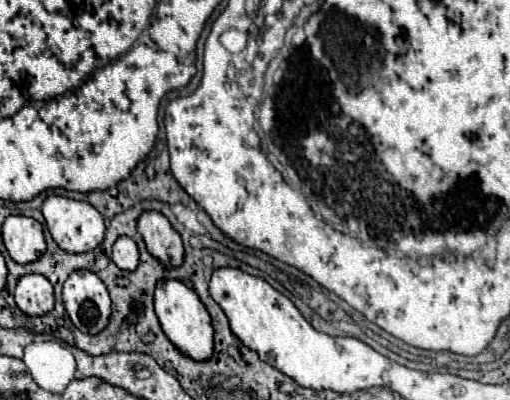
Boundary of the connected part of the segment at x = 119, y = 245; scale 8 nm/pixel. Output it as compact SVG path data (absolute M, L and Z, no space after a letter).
M118 238L116 244L114 244L114 250L112 250L112 262L122 268L122 270L128 270L128 272L134 272L138 268L138 248L136 248L136 242L132 238Z

